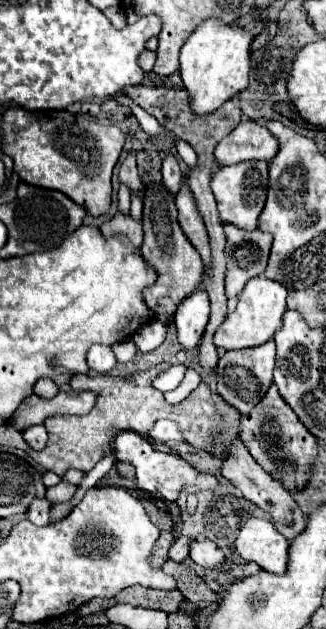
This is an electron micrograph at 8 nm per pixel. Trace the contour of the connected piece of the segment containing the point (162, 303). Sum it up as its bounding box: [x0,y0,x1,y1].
[142,182,204,324]

